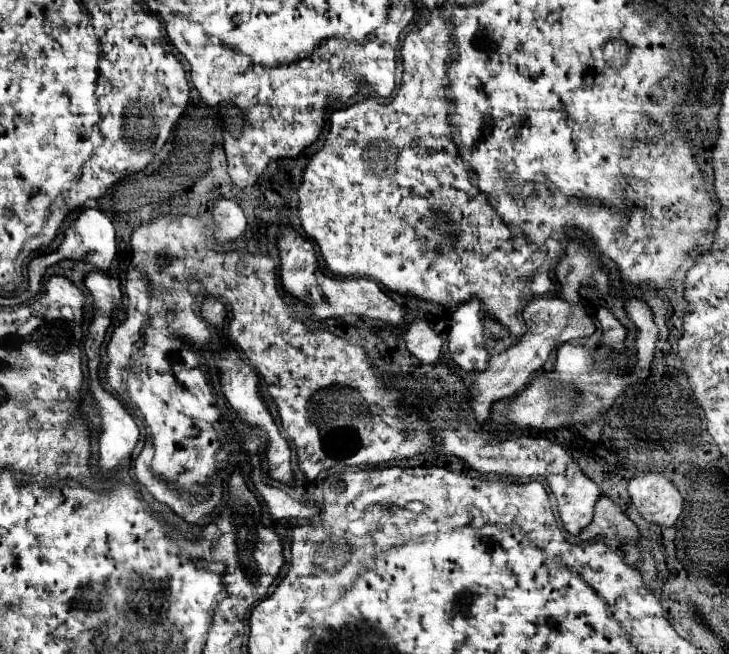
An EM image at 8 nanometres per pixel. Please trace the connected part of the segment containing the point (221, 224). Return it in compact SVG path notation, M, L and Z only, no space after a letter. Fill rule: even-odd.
M221 199L213 209L213 217L217 223L217 241L235 239L247 229L245 214L241 213L241 207L235 201Z

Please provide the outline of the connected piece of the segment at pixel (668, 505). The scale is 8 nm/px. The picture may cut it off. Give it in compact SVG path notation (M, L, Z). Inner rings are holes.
M641 471L629 479L627 491L637 511L649 523L671 527L681 515L683 497L663 473Z

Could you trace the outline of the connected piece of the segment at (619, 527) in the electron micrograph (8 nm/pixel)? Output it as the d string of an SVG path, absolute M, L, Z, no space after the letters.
M599 497L599 503L595 503L595 515L593 523L589 523L579 537L583 541L595 539L595 537L607 537L607 539L637 539L639 531L635 523L623 515L623 511L609 499Z

